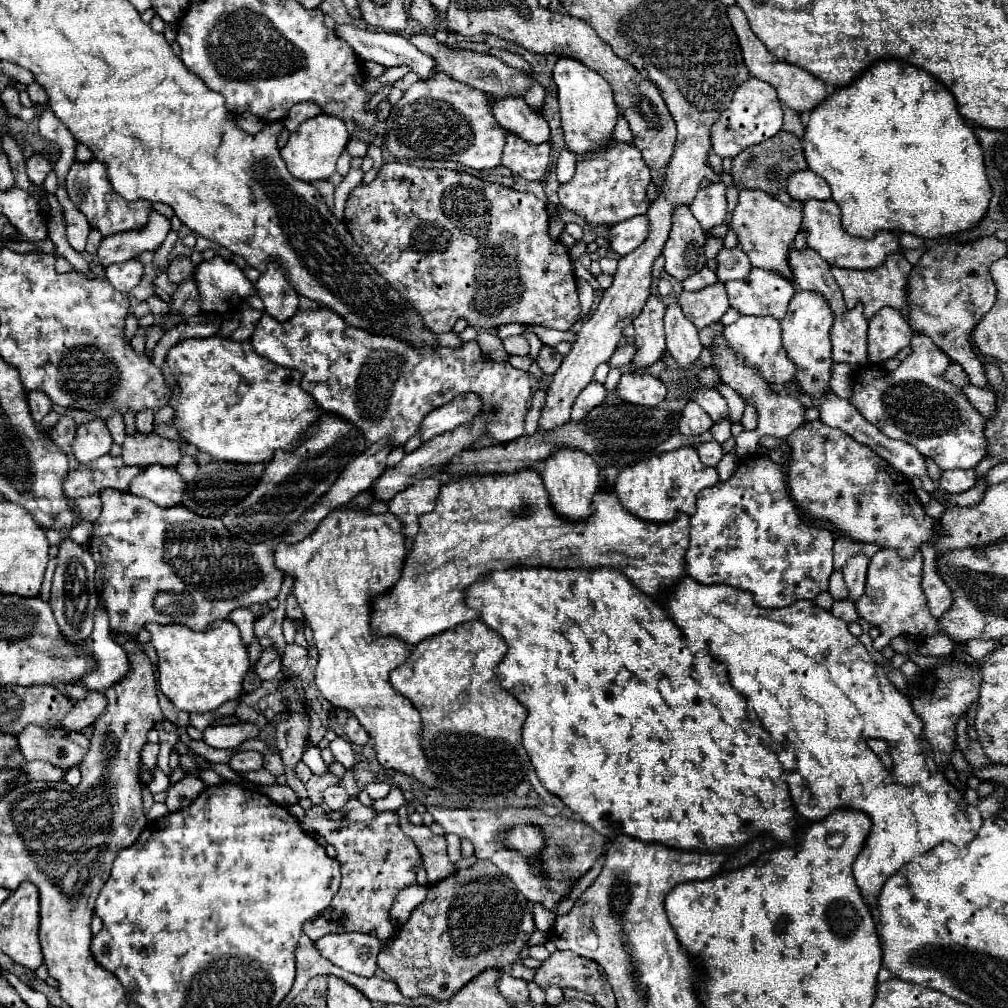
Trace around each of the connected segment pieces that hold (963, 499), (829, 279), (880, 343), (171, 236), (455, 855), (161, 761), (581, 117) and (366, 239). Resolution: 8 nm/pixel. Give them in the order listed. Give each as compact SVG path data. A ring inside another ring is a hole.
M978 483L978 485L972 487L970 491L960 493L960 497L952 497L952 495L946 495L946 497L948 497L952 503L960 505L960 507L972 507L972 505L980 503L980 499L982 499L982 495L984 495L984 489L986 489L986 485L984 485L984 483Z
M792 245L788 251L788 267L792 271L792 283L798 289L816 291L824 295L834 315L846 311L840 287L830 273L830 265L814 249L806 247L806 251L796 251L796 247Z
M884 307L868 321L868 357L872 363L892 359L900 349L908 347L912 331L898 309Z
M172 229L172 231L168 233L168 237L164 239L164 243L154 251L154 261L152 261L152 263L154 263L156 269L164 269L164 267L168 265L168 257L170 257L176 241L178 241L178 233Z
M446 834L447 853L452 863L458 863L462 859L461 839L454 834Z
M159 742L160 751L158 755L157 767L163 771L168 776L171 775L172 771L169 767L170 752L173 749L173 746L169 745L166 742Z
M560 57L554 65L552 77L558 87L558 103L560 103L560 115L562 115L562 129L564 129L564 141L570 151L580 157L590 147L598 147L610 139L618 115L618 107L614 103L614 93L610 83L602 79L594 69L582 65L578 59L572 57Z
M384 163L372 183L354 187L346 201L346 213L344 213L344 225L350 231L350 235L354 237L354 241L362 247L368 263L382 277L388 279L390 287L394 287L404 297L406 305L412 311L418 311L418 315L422 317L426 327L434 333L452 331L458 317L464 317L470 325L484 327L484 329L494 329L496 325L502 325L502 323L520 323L520 325L544 325L550 329L568 331L580 315L576 277L574 277L566 247L562 243L552 241L548 235L548 219L550 217L548 217L546 205L532 193L520 193L520 191L514 191L512 187L506 187L500 183L482 181L470 173L462 181L460 177L456 179L456 171L452 171L452 169L420 169L420 167L412 167L412 165L404 165L404 163ZM456 193L474 195L474 201L456 201Z

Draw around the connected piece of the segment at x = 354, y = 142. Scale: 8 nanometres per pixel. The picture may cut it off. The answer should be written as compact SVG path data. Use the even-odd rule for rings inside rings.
M350 139L348 143L348 153L350 157L366 157L366 151L368 151L368 145L360 139Z

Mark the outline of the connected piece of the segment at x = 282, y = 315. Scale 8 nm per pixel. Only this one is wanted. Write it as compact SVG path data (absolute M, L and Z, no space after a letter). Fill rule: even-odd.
M276 261L268 263L266 273L256 281L258 297L264 301L266 313L276 321L290 319L298 309L298 293L292 289L282 267Z

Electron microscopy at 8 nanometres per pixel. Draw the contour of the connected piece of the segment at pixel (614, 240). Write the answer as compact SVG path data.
M638 215L638 217L632 217L628 221L622 221L610 227L608 241L610 241L610 247L618 255L628 255L646 239L648 231L650 231L650 223L646 215Z

